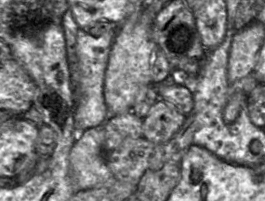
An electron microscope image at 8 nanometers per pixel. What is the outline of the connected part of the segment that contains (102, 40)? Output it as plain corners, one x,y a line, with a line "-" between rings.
119,24
99,37
89,35
85,30
78,29
76,35
76,62
71,66
71,82
75,92
75,108
73,114
74,129
77,135
87,129
102,125
109,111
104,101
104,76
109,52
118,31

